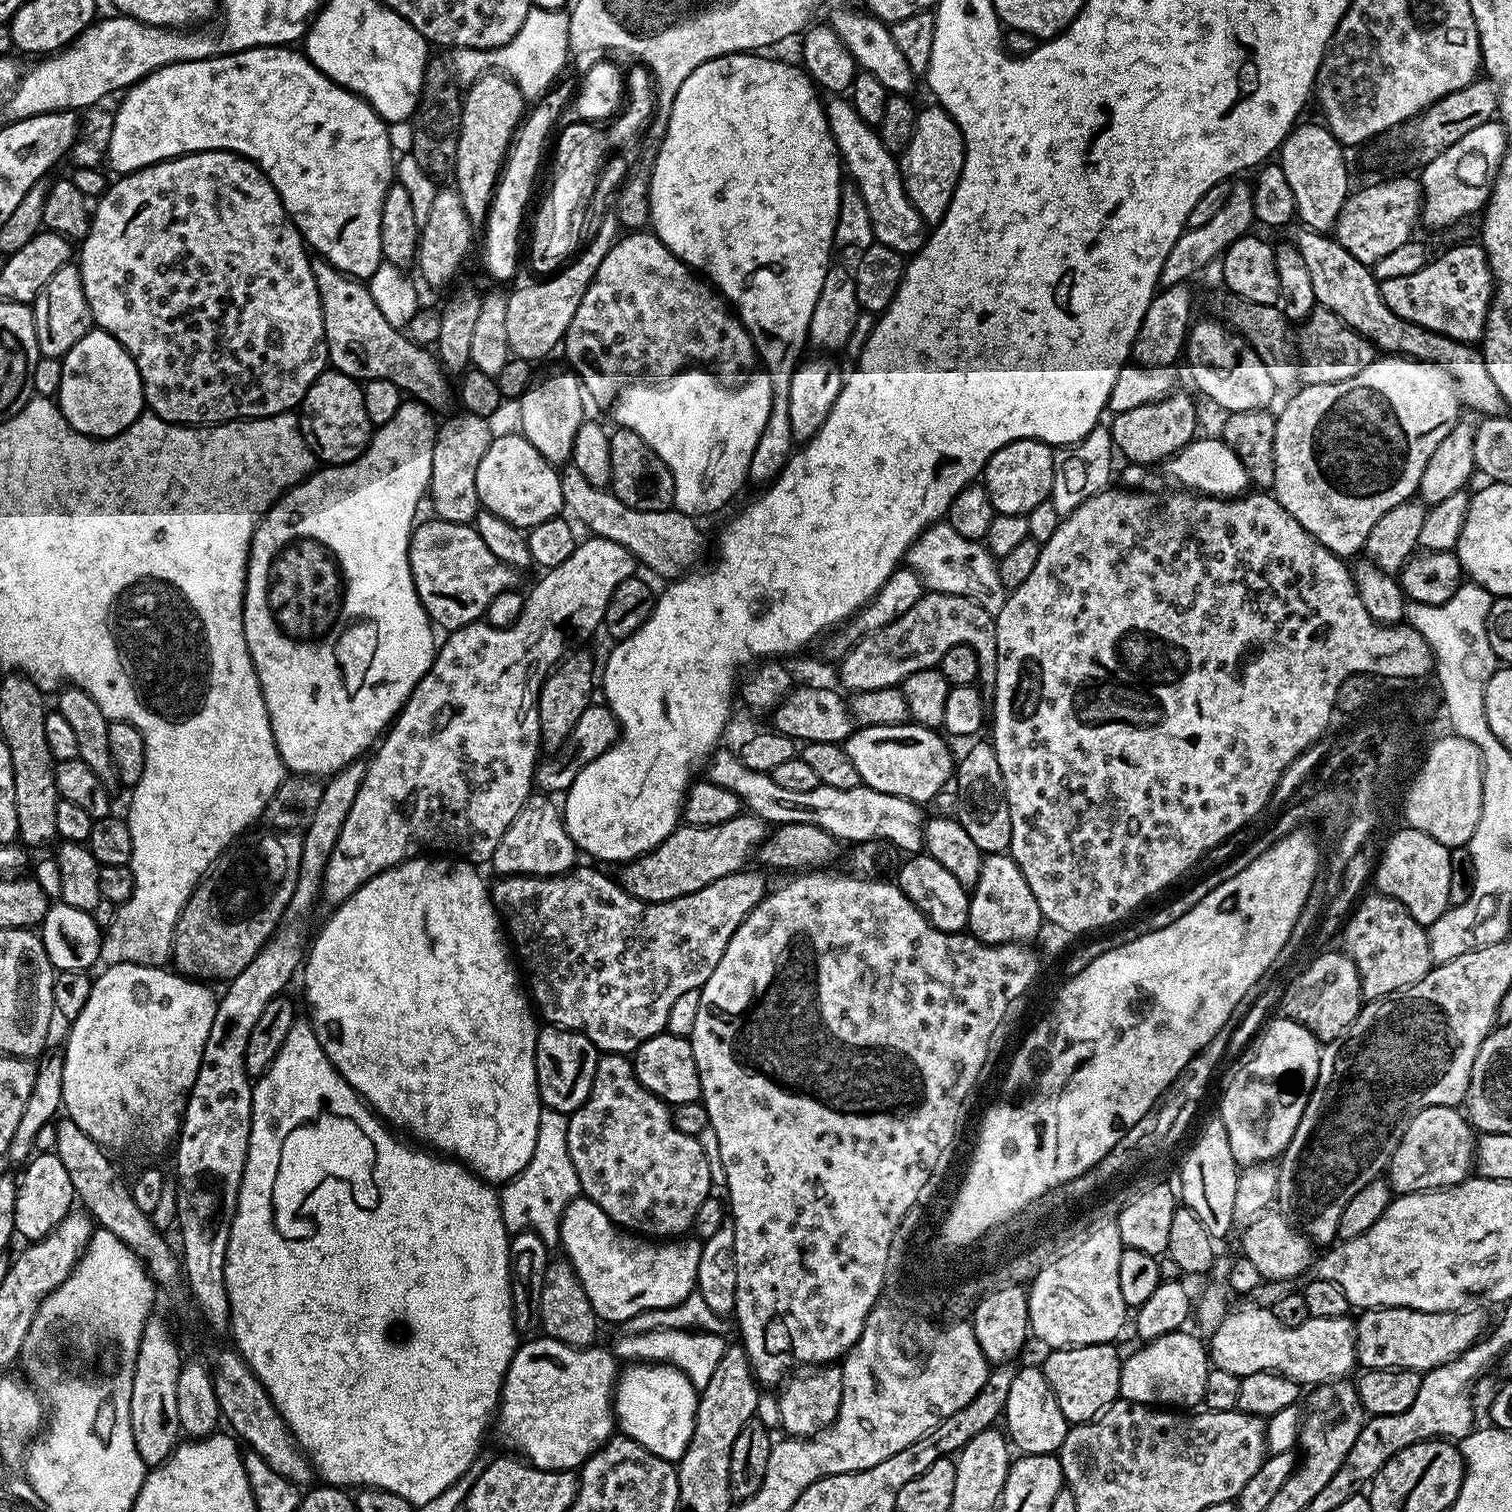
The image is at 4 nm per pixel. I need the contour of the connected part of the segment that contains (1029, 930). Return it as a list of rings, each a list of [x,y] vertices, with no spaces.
[[[993,852],[991,854],[984,856],[984,861],[982,862],[982,874],[978,874],[978,882],[970,890],[970,895],[968,898],[968,926],[967,931],[974,938],[978,938],[983,944],[1023,944],[1027,945],[1028,940],[1035,941],[1040,935],[1041,925],[1045,923],[1044,915],[1042,910],[1038,910],[1038,902],[1034,898],[1034,893],[1030,891],[1030,886],[1026,882],[1026,878],[1022,878],[1022,870],[1018,870],[1018,866],[1014,861],[1012,861],[1011,855],[1005,854],[1003,852]]]

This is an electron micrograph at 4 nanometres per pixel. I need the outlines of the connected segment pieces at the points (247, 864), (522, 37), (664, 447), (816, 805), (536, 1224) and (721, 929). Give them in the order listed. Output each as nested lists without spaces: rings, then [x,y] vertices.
[[[264,830],[264,833],[262,833],[260,837],[251,836],[252,835],[249,835],[247,838],[244,838],[249,838],[249,840],[241,839],[239,842],[233,843],[227,850],[221,852],[220,857],[218,857],[215,864],[208,869],[204,879],[196,885],[191,898],[186,902],[186,906],[178,918],[176,929],[172,935],[172,954],[170,960],[174,965],[175,971],[189,978],[203,977],[202,974],[205,972],[208,976],[221,976],[221,981],[227,982],[242,970],[246,970],[246,966],[250,966],[252,959],[261,952],[265,942],[268,941],[268,939],[272,937],[273,932],[276,931],[278,922],[282,918],[282,914],[290,902],[290,894],[294,894],[294,886],[298,886],[298,870],[302,866],[303,835],[301,835],[299,831],[277,832],[275,830]]]
[[[529,7],[522,30],[500,48],[454,48],[450,52],[452,71],[461,85],[473,84],[478,77],[493,70],[499,70],[512,77],[520,88],[525,101],[536,102],[548,92],[548,87],[560,76],[564,63],[570,57],[568,39],[570,22],[568,12],[558,8]]]
[[[688,366],[671,378],[656,378],[651,382],[653,384],[632,382],[621,387],[620,395],[614,401],[615,423],[621,428],[634,430],[634,434],[638,434],[638,438],[642,438],[642,442],[646,442],[646,446],[666,462],[674,478],[676,510],[701,518],[726,507],[748,480],[750,458],[754,458],[758,438],[762,438],[762,429],[770,418],[772,387],[767,371],[753,371],[743,382],[729,386],[703,367]]]
[[[717,750],[711,753],[707,764],[707,779],[738,794],[741,805],[751,815],[767,820],[769,825],[810,822],[810,826],[822,826],[822,830],[836,837],[837,841],[852,840],[853,845],[863,844],[866,840],[878,840],[893,849],[901,848],[904,854],[916,854],[924,848],[926,816],[920,813],[922,808],[919,803],[906,797],[880,793],[865,786],[834,790],[834,786],[821,783],[814,790],[786,790],[774,782],[771,774],[750,770],[750,766],[742,763],[735,751]]]
[[[544,1108],[538,1118],[538,1142],[534,1142],[534,1154],[519,1176],[509,1180],[499,1189],[502,1222],[509,1233],[533,1232],[542,1238],[549,1250],[560,1243],[560,1219],[566,1206],[581,1195],[580,1179],[570,1162],[570,1150],[566,1142],[568,1116],[553,1108]]]
[[[573,866],[559,876],[506,876],[501,875],[490,888],[492,905],[506,929],[507,939],[518,957],[519,967],[522,969],[523,979],[526,981],[527,991],[530,993],[531,1003],[538,1013],[539,1019],[545,1025],[558,1028],[568,1028],[571,1032],[580,1032],[601,1053],[619,1052],[621,1054],[635,1053],[636,1047],[646,1042],[651,1036],[661,1035],[667,1029],[670,1010],[674,1002],[686,990],[703,988],[710,974],[714,974],[714,966],[722,962],[722,954],[726,954],[726,946],[730,938],[734,938],[734,930],[742,926],[742,922],[764,900],[770,891],[770,884],[764,881],[760,872],[748,872],[741,870],[730,874],[726,878],[718,878],[718,882],[710,882],[710,886],[702,886],[694,894],[686,894],[682,898],[674,898],[657,904],[647,904],[644,900],[634,898],[615,879],[612,880],[604,872],[596,868],[580,868]]]

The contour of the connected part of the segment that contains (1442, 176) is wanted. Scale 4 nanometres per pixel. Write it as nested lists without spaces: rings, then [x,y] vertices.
[[[1495,119],[1470,130],[1458,138],[1454,146],[1442,150],[1433,160],[1423,165],[1424,173],[1418,176],[1422,189],[1420,220],[1428,228],[1448,228],[1474,212],[1479,213],[1488,203],[1490,189],[1496,182],[1496,174],[1502,153],[1509,147],[1509,137],[1504,135],[1503,124]]]

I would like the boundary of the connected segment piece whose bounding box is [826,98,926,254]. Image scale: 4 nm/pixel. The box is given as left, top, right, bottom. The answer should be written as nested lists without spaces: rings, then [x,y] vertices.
[[[832,98],[827,101],[828,125],[830,134],[840,153],[843,171],[847,179],[855,184],[870,210],[873,237],[879,243],[893,248],[901,254],[914,254],[924,245],[926,225],[914,210],[904,189],[904,179],[900,176],[897,157],[882,142],[879,131],[873,125],[862,122],[854,110],[851,99]]]

